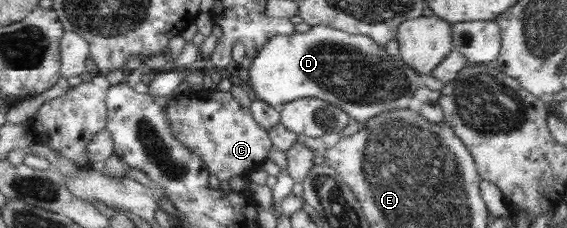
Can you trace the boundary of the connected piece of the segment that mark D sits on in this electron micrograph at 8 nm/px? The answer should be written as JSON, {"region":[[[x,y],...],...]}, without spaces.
{"region":[[[317,26],[306,32],[275,36],[261,48],[257,58],[251,63],[249,81],[257,99],[261,99],[283,110],[285,103],[303,98],[319,98],[345,109],[350,116],[360,122],[367,122],[374,116],[389,110],[409,108],[415,92],[421,88],[423,75],[403,61],[399,53],[387,53],[373,37],[361,33],[349,33],[327,26]]]}

